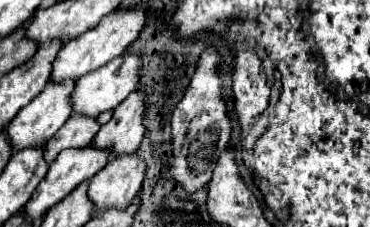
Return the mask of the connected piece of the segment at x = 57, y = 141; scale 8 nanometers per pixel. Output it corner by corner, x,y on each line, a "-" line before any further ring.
72,115
66,121
66,125
62,125
62,129
58,129
58,133
46,143
44,159
48,163
52,163
62,149
90,145
94,135
98,133
98,129
100,129
100,125
94,117
74,117

